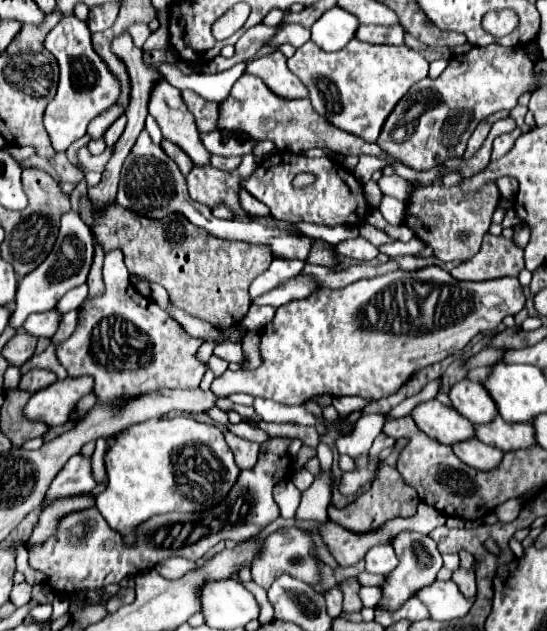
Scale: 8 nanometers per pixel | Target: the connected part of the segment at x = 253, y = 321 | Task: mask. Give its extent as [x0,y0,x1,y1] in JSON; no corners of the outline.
[241,304,275,332]

